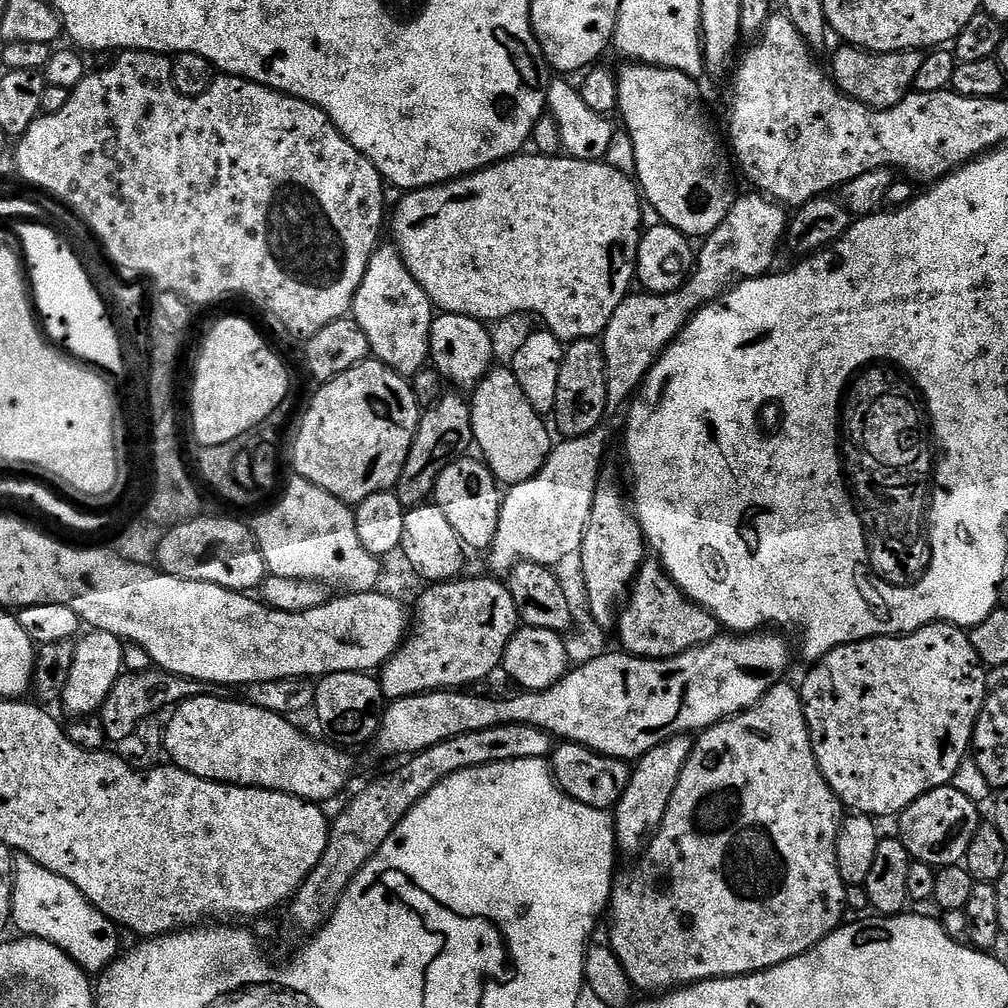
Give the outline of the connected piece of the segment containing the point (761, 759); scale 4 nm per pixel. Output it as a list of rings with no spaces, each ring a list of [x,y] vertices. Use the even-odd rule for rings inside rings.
[[[788,682],[775,684],[755,708],[733,719],[724,720],[721,724],[716,724],[712,728],[704,729],[699,740],[700,745],[697,743],[695,747],[693,747],[692,757],[688,759],[688,764],[684,767],[682,775],[680,775],[680,781],[674,790],[674,794],[670,798],[670,806],[666,810],[664,820],[659,828],[656,829],[654,835],[651,837],[650,843],[647,845],[647,848],[649,847],[648,853],[637,862],[636,868],[630,869],[629,872],[621,871],[619,875],[615,877],[612,886],[612,898],[610,901],[610,916],[612,912],[612,941],[610,941],[610,947],[613,954],[622,962],[628,979],[632,981],[637,989],[660,988],[656,990],[672,990],[677,986],[698,984],[701,980],[723,980],[730,976],[749,976],[751,972],[764,972],[767,968],[774,968],[795,956],[801,956],[804,952],[811,951],[816,945],[822,943],[831,932],[835,932],[837,928],[841,927],[842,921],[845,919],[843,916],[844,891],[846,891],[846,885],[836,865],[837,841],[840,838],[840,831],[842,829],[842,815],[840,816],[840,812],[842,813],[842,805],[840,801],[836,799],[836,795],[833,794],[831,786],[826,782],[826,778],[820,773],[820,767],[818,766],[816,755],[812,749],[812,735],[808,732],[808,723],[804,717],[804,703],[800,700],[799,691],[797,691],[795,687],[791,688]],[[700,826],[720,826],[720,828],[724,828],[724,830],[722,830],[724,836],[720,836],[718,839],[702,838],[702,836],[700,836]]]

